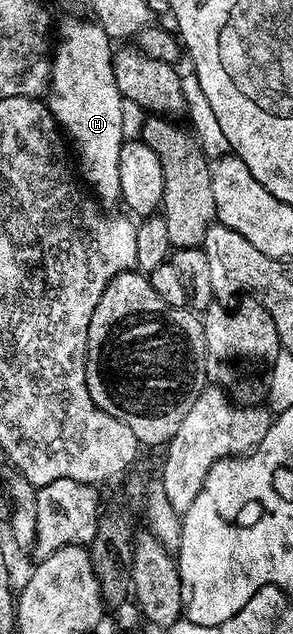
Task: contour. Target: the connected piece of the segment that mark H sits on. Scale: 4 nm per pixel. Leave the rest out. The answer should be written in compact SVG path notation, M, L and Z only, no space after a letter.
M64 20L60 24L59 21L58 36L59 40L61 36L61 40L60 45L59 40L55 45L52 56L51 95L47 97L46 103L52 117L66 133L74 152L76 147L76 152L80 155L78 172L83 183L94 192L96 188L95 195L107 205L106 203L117 203L120 200L118 154L126 139L126 101L114 78L113 41L109 40L106 30L102 30L99 22L91 23L79 24L76 20Z

